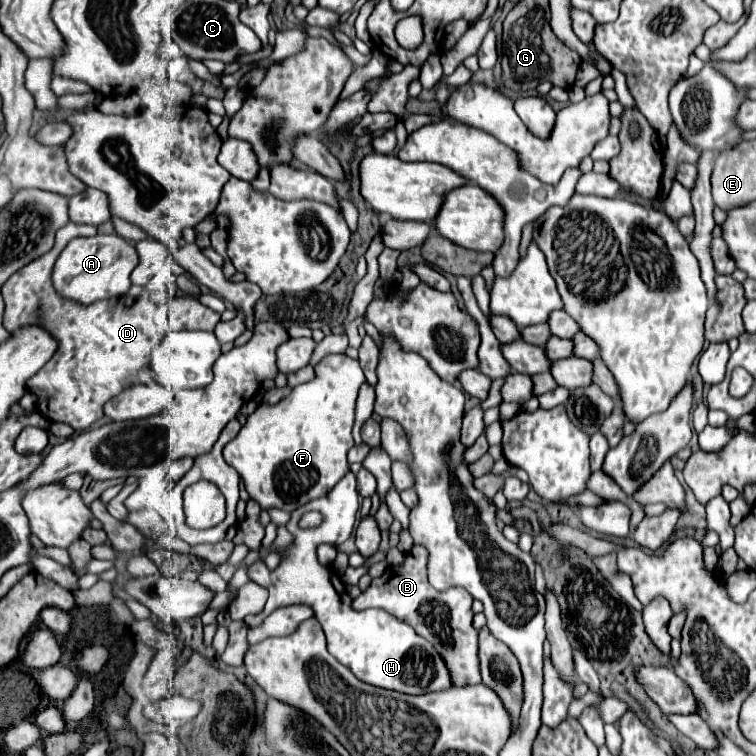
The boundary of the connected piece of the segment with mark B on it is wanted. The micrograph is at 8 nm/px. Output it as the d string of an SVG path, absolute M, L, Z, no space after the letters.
M414 545L410 553L406 555L404 565L400 567L388 567L386 573L378 579L372 579L370 587L352 601L352 609L384 609L386 613L394 615L396 619L408 623L420 637L430 641L442 661L446 663L446 669L450 673L450 679L454 685L476 685L480 683L480 667L478 667L478 631L472 625L472 595L468 595L464 589L448 589L444 593L438 593L430 583L426 575L428 565L428 551L420 545Z

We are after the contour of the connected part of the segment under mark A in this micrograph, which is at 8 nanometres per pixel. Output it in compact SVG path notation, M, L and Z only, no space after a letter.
M94 235L76 237L60 253L54 271L52 285L60 297L72 299L80 305L90 305L100 299L120 297L130 289L130 273L138 265L138 253L120 235Z

